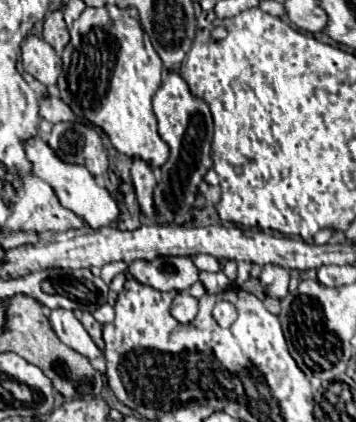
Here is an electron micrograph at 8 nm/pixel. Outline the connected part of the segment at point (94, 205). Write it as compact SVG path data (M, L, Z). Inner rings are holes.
M38 135L36 137L30 137L28 141L22 141L22 147L24 147L24 153L26 153L28 161L32 163L32 173L38 175L42 181L46 181L54 189L54 193L58 195L60 203L66 209L74 211L78 217L82 217L94 229L104 227L104 225L110 225L110 223L116 221L116 213L120 213L116 199L104 187L100 187L94 181L94 177L88 173L88 169L84 169L84 165L64 163L54 153L54 149L42 137L38 137Z

